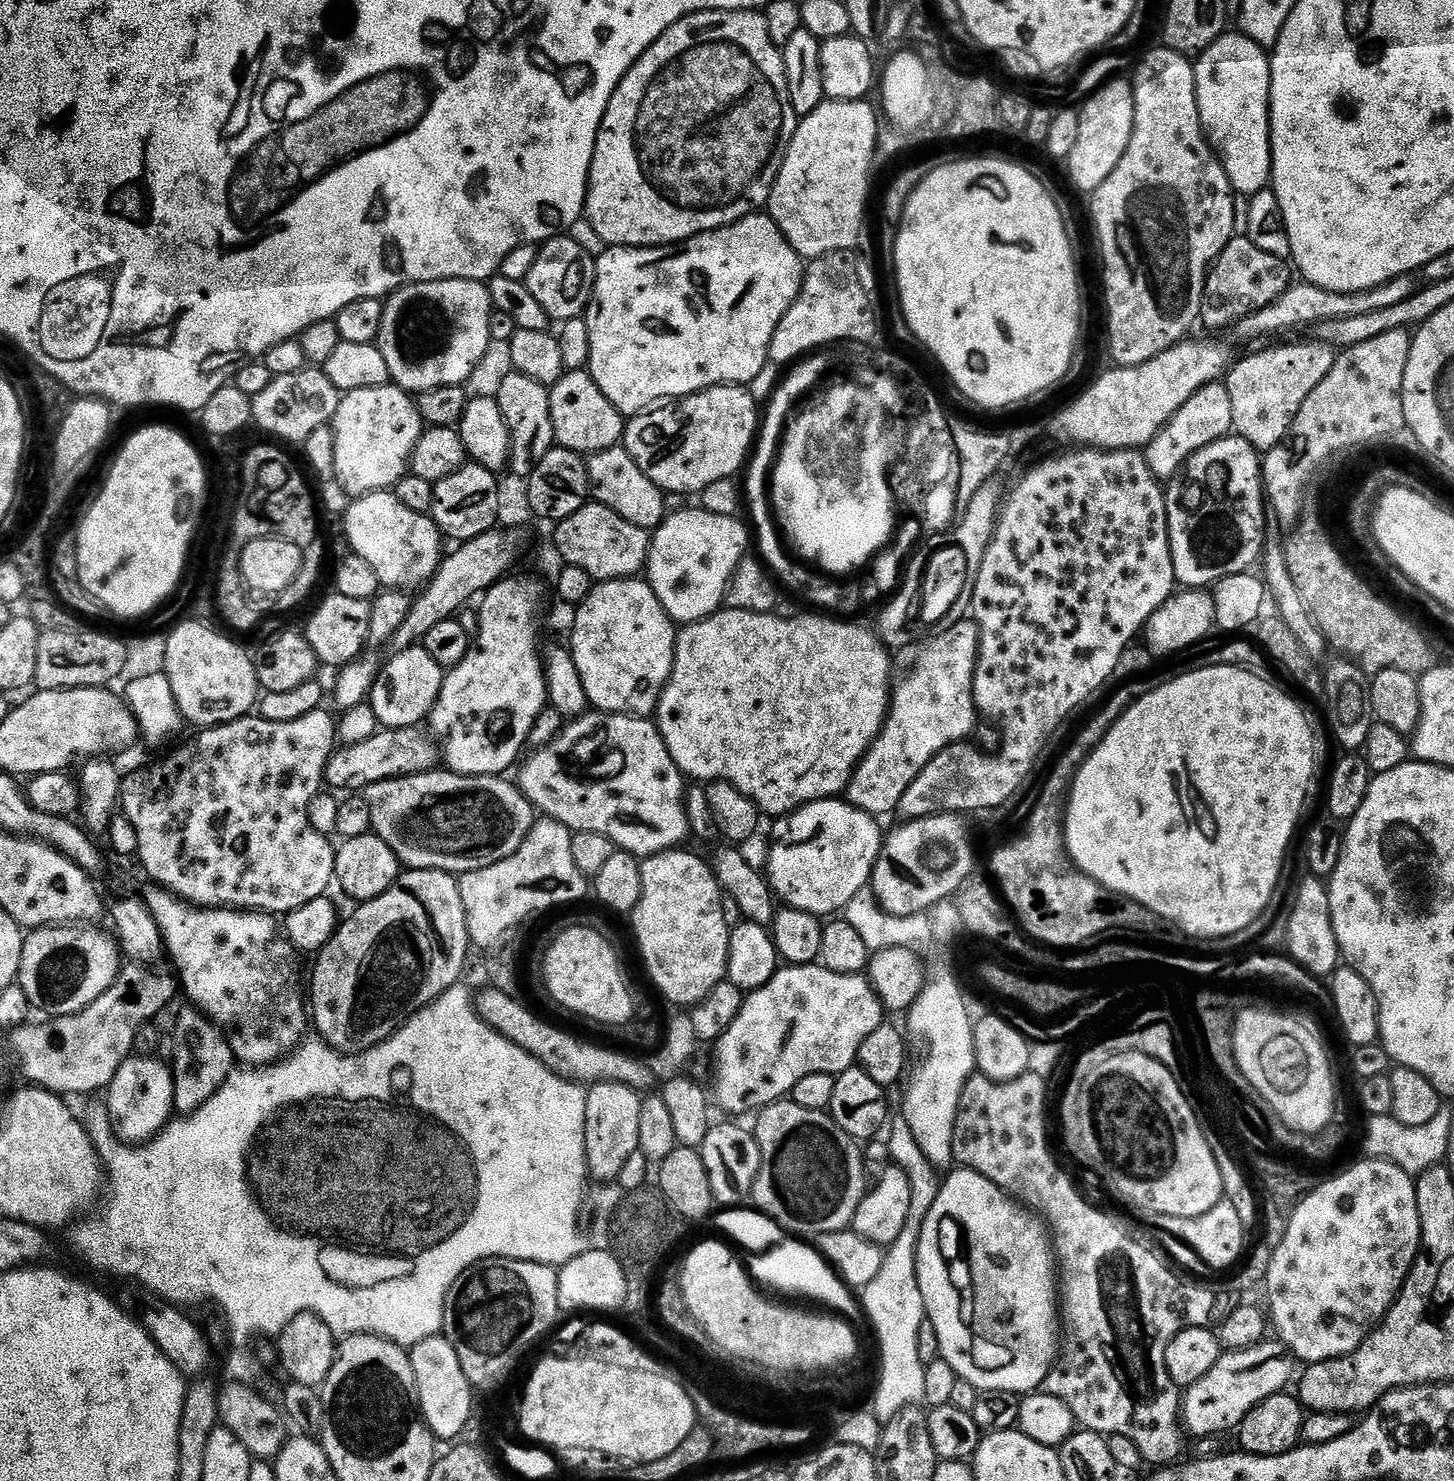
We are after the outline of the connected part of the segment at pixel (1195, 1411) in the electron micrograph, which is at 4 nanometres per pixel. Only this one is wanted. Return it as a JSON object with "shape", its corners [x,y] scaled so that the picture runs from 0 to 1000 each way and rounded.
{"shape":[[[880,906],[864,907],[851,913],[843,912],[836,922],[814,941],[813,961],[815,965],[823,970],[834,970],[836,967],[852,965],[863,948],[887,937],[889,919],[883,918],[883,916],[884,911]]]}

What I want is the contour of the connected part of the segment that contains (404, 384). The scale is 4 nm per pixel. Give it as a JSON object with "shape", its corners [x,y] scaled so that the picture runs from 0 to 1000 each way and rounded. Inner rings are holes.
{"shape":[[[299,189],[292,192],[280,192],[279,194],[274,194],[274,196],[269,198],[266,201],[263,212],[263,223],[260,234],[263,236],[263,242],[265,242],[265,247],[268,247],[270,253],[270,259],[273,262],[278,263],[281,266],[288,266],[293,263],[298,263],[304,261],[312,261],[313,259],[321,260],[322,256],[327,251],[327,248],[333,243],[333,240],[336,238],[336,234],[339,234],[340,230],[337,226],[337,215],[340,209],[338,207],[338,201],[336,198],[335,191],[329,189]]]}

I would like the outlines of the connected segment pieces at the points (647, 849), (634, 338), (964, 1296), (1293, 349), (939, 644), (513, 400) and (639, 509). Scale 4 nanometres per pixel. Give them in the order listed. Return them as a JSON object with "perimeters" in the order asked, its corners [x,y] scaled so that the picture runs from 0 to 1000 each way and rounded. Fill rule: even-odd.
{"perimeters":[[[[405,479],[401,483],[395,484],[393,488],[389,488],[385,494],[383,495],[382,500],[380,500],[374,504],[369,504],[366,508],[367,510],[358,515],[358,527],[356,531],[360,535],[367,546],[371,546],[375,552],[378,554],[382,554],[385,556],[389,556],[393,562],[405,562],[406,563],[414,563],[420,566],[424,573],[428,575],[432,575],[438,579],[445,579],[453,577],[453,575],[461,575],[468,572],[470,567],[475,564],[472,547],[471,546],[472,525],[468,521],[468,518],[464,515],[458,501],[455,498],[454,492],[451,491],[448,485],[442,483],[435,483],[431,481],[414,481],[412,479]]],[[[518,144],[512,146],[510,149],[506,149],[503,151],[501,151],[499,154],[492,154],[488,157],[481,157],[480,159],[476,159],[464,166],[455,166],[453,167],[424,167],[418,166],[415,168],[416,170],[413,173],[409,174],[410,176],[410,196],[409,198],[409,204],[404,206],[403,215],[404,217],[404,222],[406,223],[406,242],[403,251],[407,253],[409,258],[414,263],[414,266],[417,266],[417,269],[420,269],[420,271],[424,275],[426,278],[431,282],[439,281],[442,278],[445,278],[449,274],[453,273],[455,271],[461,271],[469,267],[474,267],[478,265],[482,265],[486,262],[490,262],[492,259],[508,259],[510,261],[517,260],[517,257],[520,257],[525,251],[525,248],[529,248],[530,241],[528,237],[531,233],[532,228],[532,223],[535,223],[535,217],[538,217],[538,215],[543,209],[545,205],[550,201],[550,196],[553,194],[553,184],[554,183],[554,176],[543,166],[543,163],[538,158],[538,155],[530,146],[528,144]]],[[[663,790],[653,791],[651,794],[646,801],[644,810],[640,816],[631,844],[631,864],[636,877],[638,891],[642,895],[646,907],[646,915],[653,921],[660,931],[669,935],[674,940],[695,939],[702,941],[709,941],[717,935],[722,928],[722,925],[727,920],[728,911],[730,907],[730,894],[728,891],[728,853],[725,850],[725,843],[722,839],[721,833],[719,827],[709,818],[705,817],[698,810],[694,809],[691,803],[683,799],[682,797],[679,797],[677,794],[671,795]]],[[[902,228],[900,232],[886,232],[884,235],[872,235],[870,238],[864,238],[862,240],[857,241],[856,243],[851,242],[843,254],[849,277],[847,285],[849,291],[856,297],[859,297],[865,304],[881,302],[888,292],[893,277],[895,277],[895,273],[898,271],[898,269],[901,269],[904,261],[906,261],[906,258],[909,258],[909,255],[915,253],[920,240],[920,236],[917,233],[912,232],[907,228]]],[[[666,417],[659,420],[659,423],[650,424],[646,427],[644,432],[641,432],[635,438],[635,441],[630,446],[625,456],[618,457],[612,473],[611,485],[601,502],[597,505],[586,527],[582,533],[582,540],[584,543],[598,548],[599,551],[607,552],[610,548],[616,549],[618,540],[631,523],[646,508],[649,505],[655,502],[665,500],[666,497],[671,492],[673,481],[671,479],[671,445],[674,441],[674,425],[670,418]]],[[[352,250],[350,252],[350,254],[345,258],[344,263],[340,265],[340,269],[344,273],[347,284],[349,286],[349,292],[352,294],[351,318],[354,317],[356,321],[360,321],[360,323],[363,323],[365,322],[369,311],[375,308],[381,300],[378,263],[358,251]]],[[[428,301],[417,302],[413,305],[406,306],[404,309],[404,323],[406,332],[410,332],[409,337],[422,344],[431,352],[444,358],[450,358],[454,356],[458,348],[457,344],[457,333],[446,321],[436,312],[436,309]]]]}

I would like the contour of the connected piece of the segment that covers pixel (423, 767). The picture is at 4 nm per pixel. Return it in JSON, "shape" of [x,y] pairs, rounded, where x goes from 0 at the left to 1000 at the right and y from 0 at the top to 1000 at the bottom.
{"shape":[[[288,491],[264,492],[259,493],[250,501],[229,507],[223,520],[224,527],[226,530],[228,529],[229,533],[250,533],[263,527],[271,527],[274,524],[285,524],[287,521],[298,521],[303,515],[304,508],[299,499],[294,500],[293,498],[289,497],[289,494]]]}

